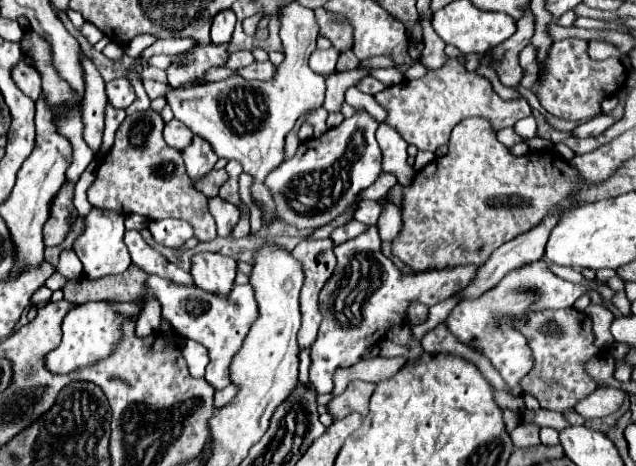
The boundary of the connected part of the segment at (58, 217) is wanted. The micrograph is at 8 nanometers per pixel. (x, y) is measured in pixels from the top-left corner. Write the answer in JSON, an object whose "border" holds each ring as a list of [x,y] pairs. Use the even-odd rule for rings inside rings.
{"border":[[[63,185],[57,199],[53,199],[53,209],[49,221],[43,227],[45,247],[57,247],[65,241],[71,225],[77,221],[77,211],[73,207],[73,185]]]}

